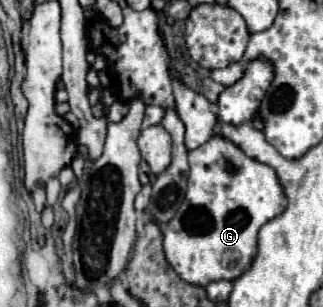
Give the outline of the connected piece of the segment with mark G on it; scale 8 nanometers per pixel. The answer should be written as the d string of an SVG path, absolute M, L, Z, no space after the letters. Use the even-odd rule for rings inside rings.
M222 136L210 138L196 150L188 152L190 176L188 176L188 192L182 202L178 214L166 225L163 231L163 248L168 264L176 270L176 274L194 286L208 286L216 280L234 280L242 272L248 270L256 256L256 238L262 224L276 218L288 206L284 188L276 176L276 172L254 158L248 158L236 144ZM228 160L234 160L234 168L228 168Z

